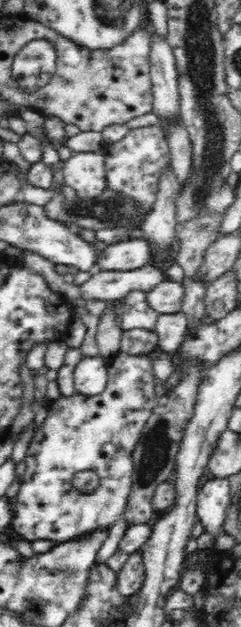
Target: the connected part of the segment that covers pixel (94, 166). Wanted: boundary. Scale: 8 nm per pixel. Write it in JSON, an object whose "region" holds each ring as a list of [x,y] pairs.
{"region":[[[97,151],[72,152],[71,157],[62,164],[64,181],[78,190],[82,196],[99,196],[106,188],[103,157]]]}

